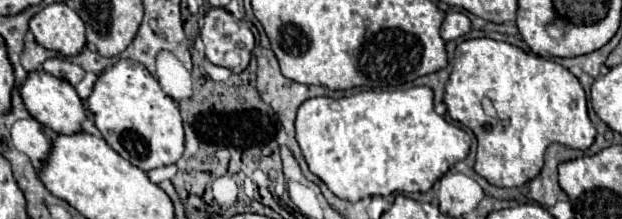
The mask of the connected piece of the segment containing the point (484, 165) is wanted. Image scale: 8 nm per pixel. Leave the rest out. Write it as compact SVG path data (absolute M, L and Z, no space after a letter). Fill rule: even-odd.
M489 38L465 40L457 46L453 72L445 88L445 104L449 116L473 130L479 140L475 172L481 174L489 184L499 188L523 186L525 182L535 178L543 168L543 154L549 144L559 142L572 149L585 150L593 144L597 134L595 124L587 114L587 98L583 86L567 68L549 58L523 52L509 42L497 42ZM483 98L491 100L491 106L495 110L493 116L485 112Z

